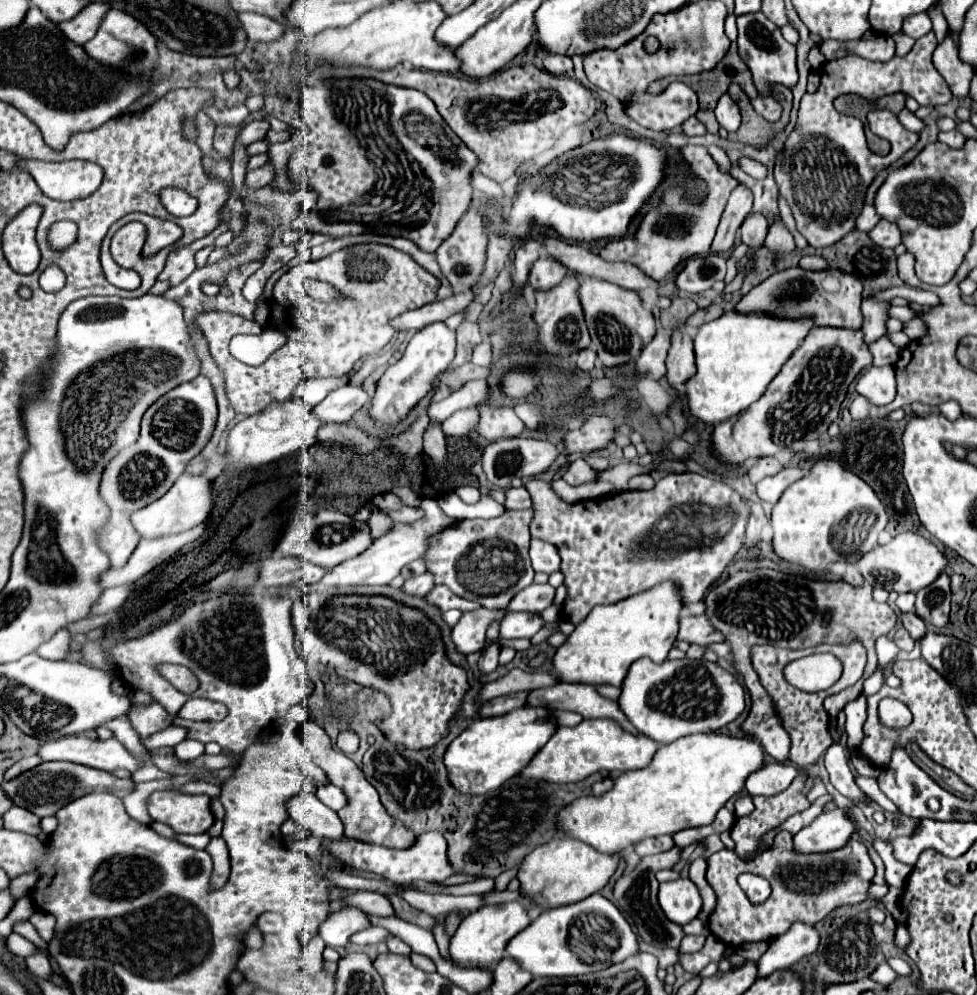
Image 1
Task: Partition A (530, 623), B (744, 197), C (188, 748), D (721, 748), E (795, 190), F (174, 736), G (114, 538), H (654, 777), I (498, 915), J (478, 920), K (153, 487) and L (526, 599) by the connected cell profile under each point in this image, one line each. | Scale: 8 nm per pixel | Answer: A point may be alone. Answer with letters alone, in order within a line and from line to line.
A
B
C
D H
E
F
G K
I J
L

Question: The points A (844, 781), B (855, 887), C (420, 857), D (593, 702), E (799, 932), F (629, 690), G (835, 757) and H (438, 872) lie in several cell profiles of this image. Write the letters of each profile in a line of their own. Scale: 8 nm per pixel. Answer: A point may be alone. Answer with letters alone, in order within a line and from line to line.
A G
B
C H
D
E
F

